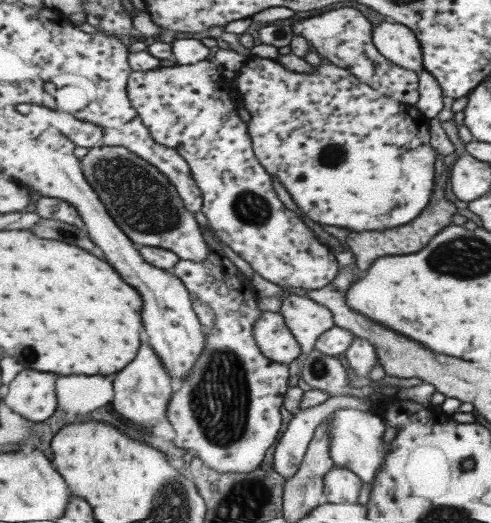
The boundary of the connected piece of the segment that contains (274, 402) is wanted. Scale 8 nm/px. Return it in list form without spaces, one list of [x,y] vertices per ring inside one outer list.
[[[199,226],[202,237],[206,240],[207,255],[202,263],[188,259],[179,259],[171,268],[173,273],[188,291],[190,297],[204,302],[214,310],[214,327],[204,329],[204,349],[194,361],[192,369],[182,382],[175,384],[174,391],[166,405],[166,419],[174,430],[173,444],[180,449],[191,451],[193,456],[207,468],[224,474],[246,474],[255,471],[264,459],[264,453],[276,439],[280,429],[280,407],[286,393],[286,382],[289,378],[285,364],[276,363],[264,357],[256,347],[252,337],[252,326],[261,315],[257,308],[257,297],[250,280],[238,271],[223,255],[212,231]]]

